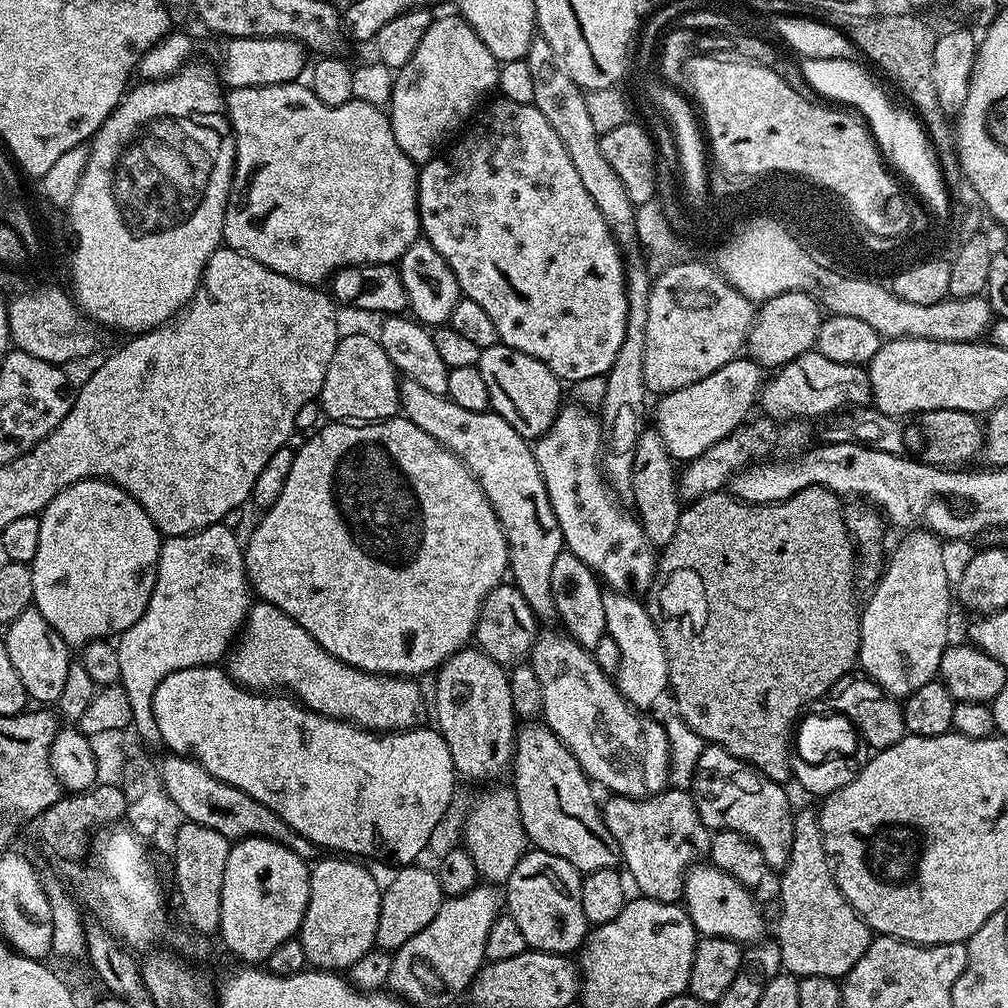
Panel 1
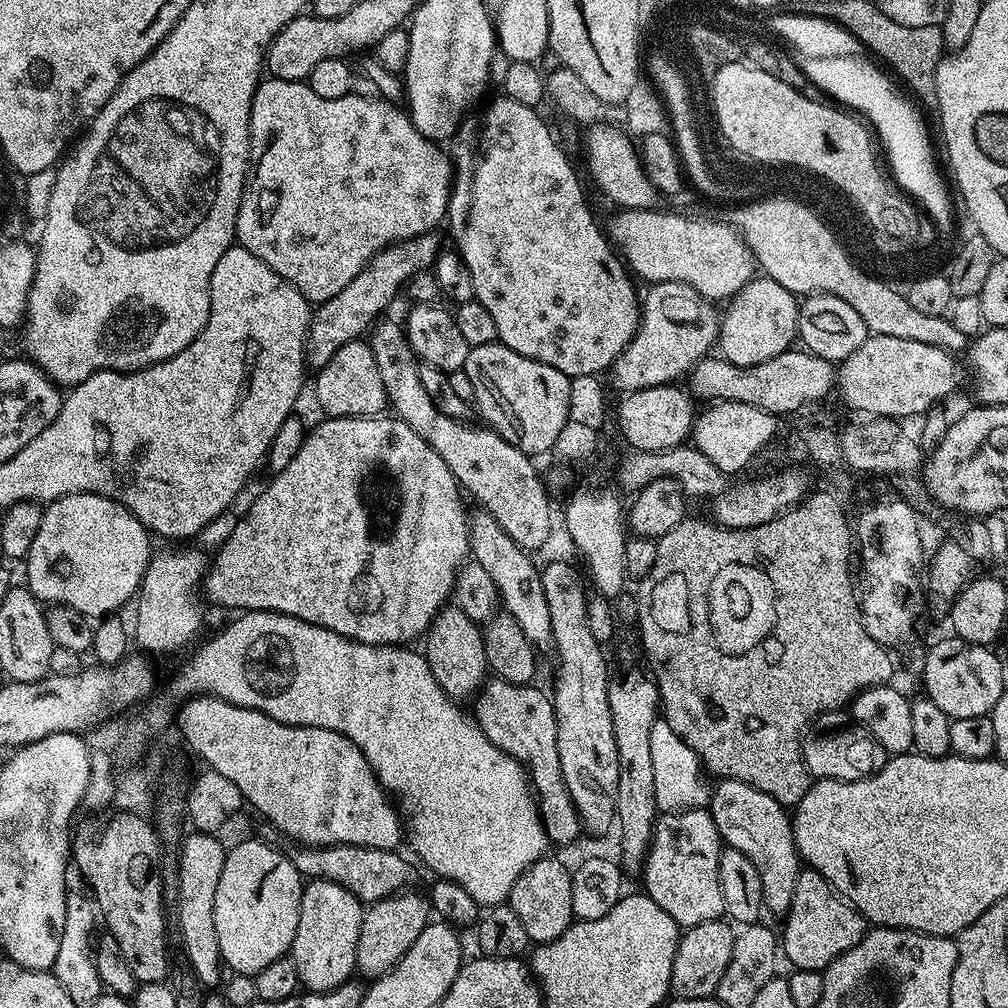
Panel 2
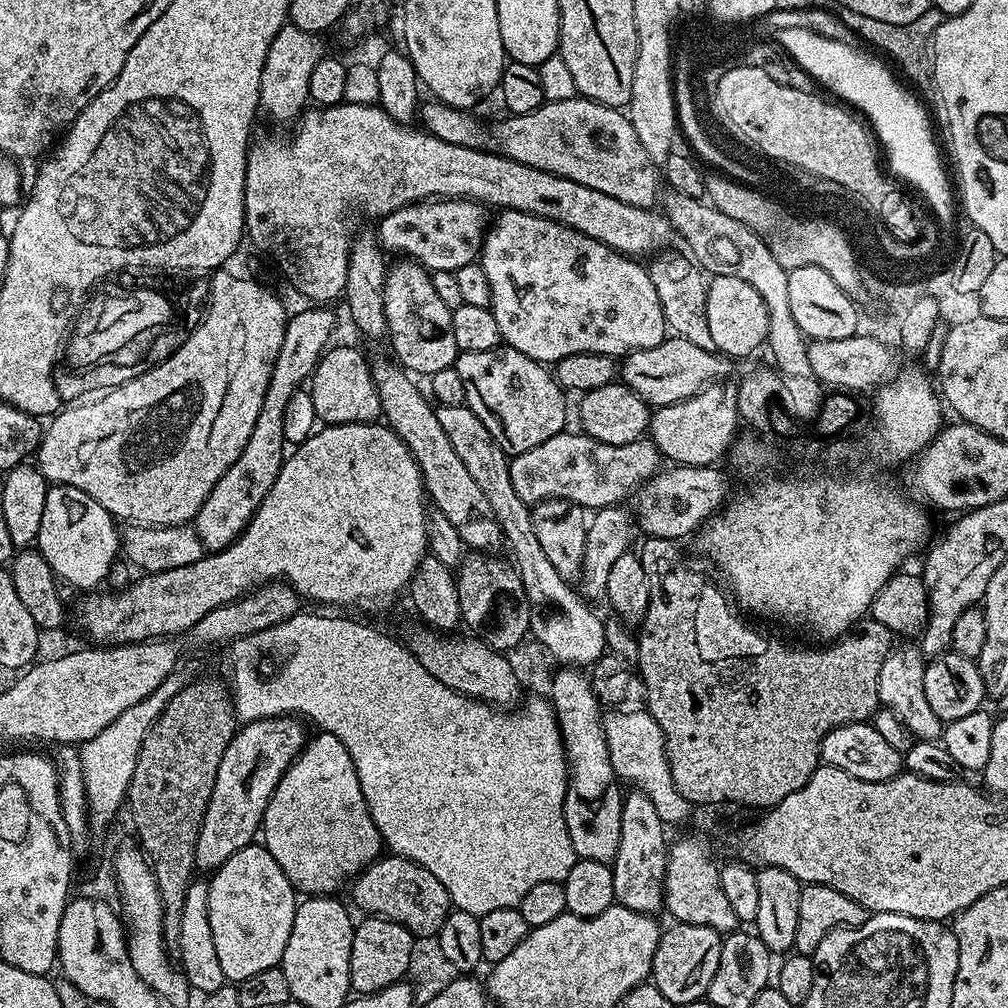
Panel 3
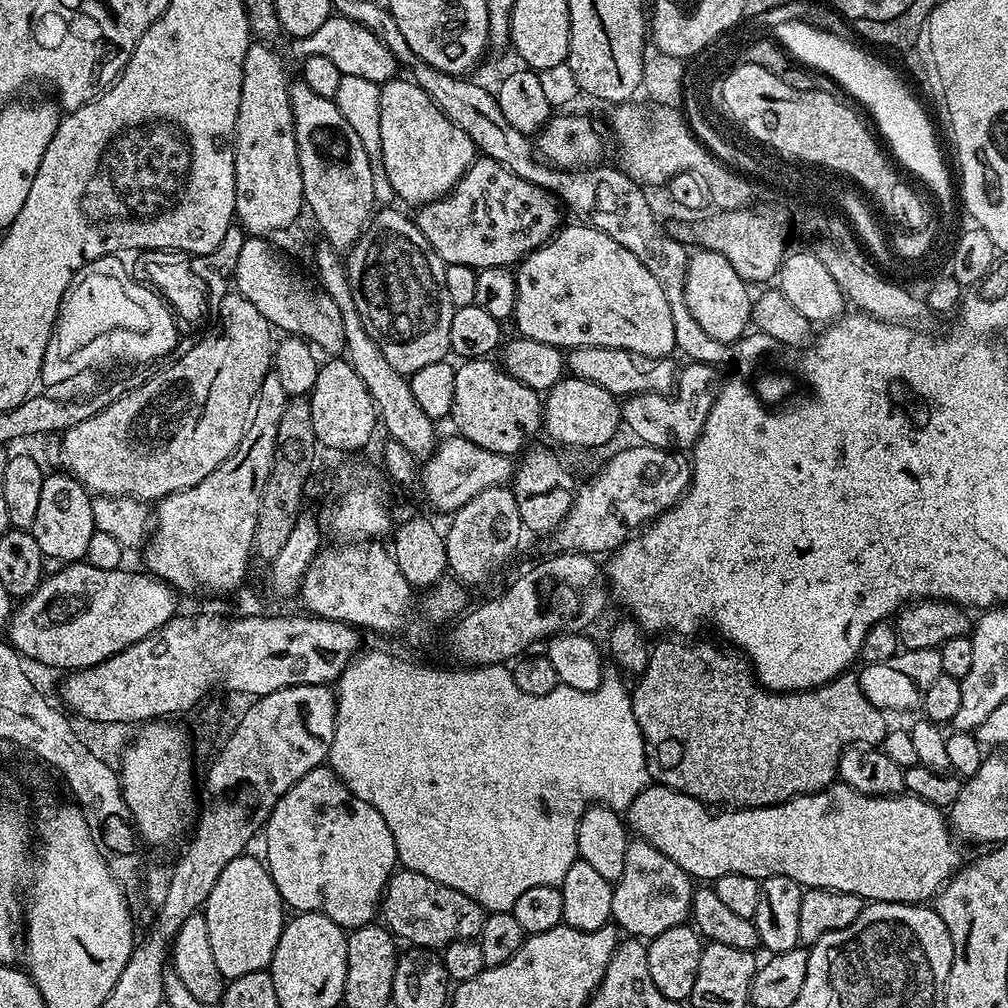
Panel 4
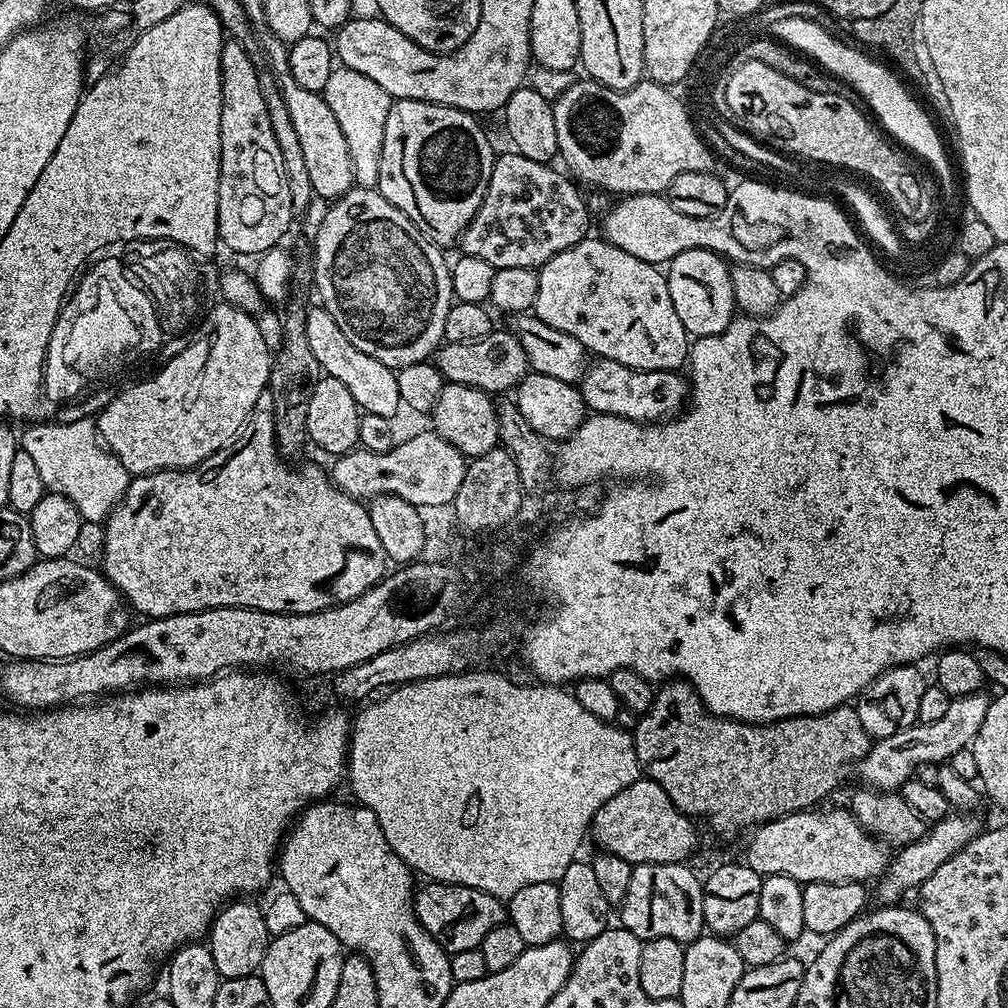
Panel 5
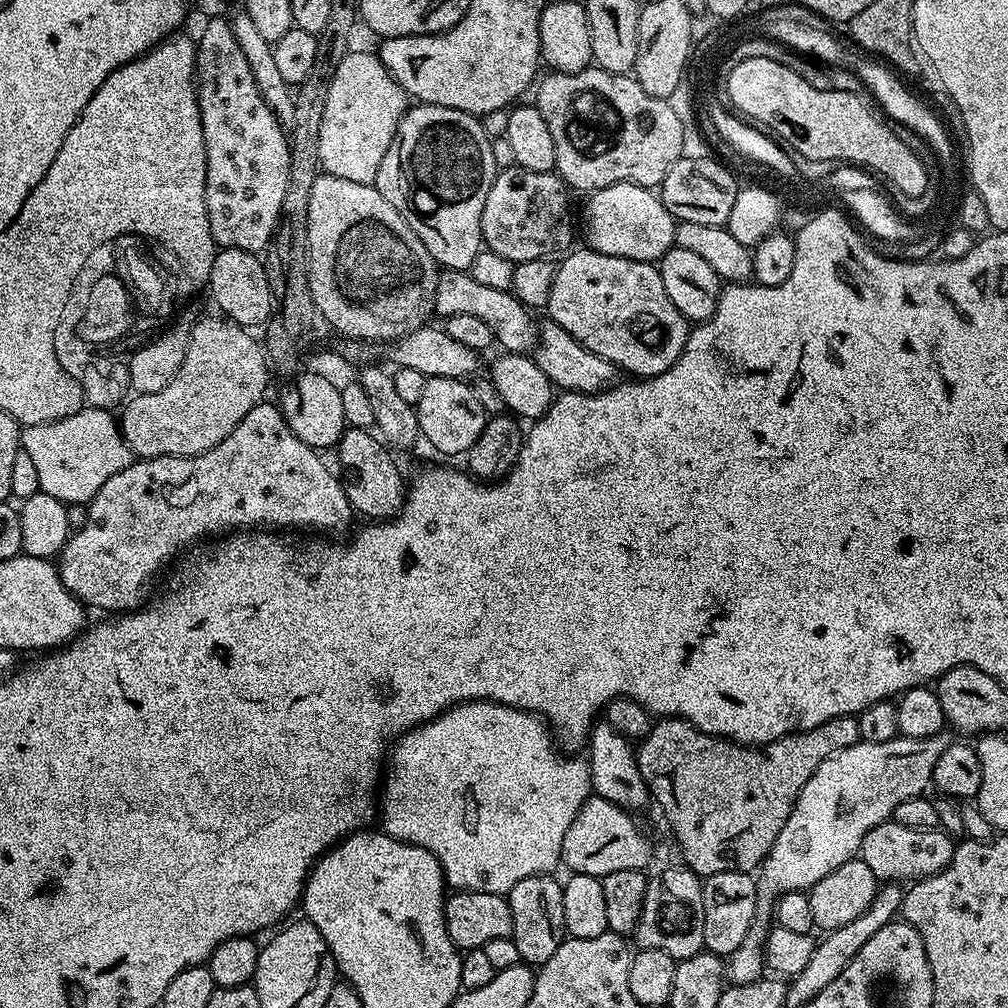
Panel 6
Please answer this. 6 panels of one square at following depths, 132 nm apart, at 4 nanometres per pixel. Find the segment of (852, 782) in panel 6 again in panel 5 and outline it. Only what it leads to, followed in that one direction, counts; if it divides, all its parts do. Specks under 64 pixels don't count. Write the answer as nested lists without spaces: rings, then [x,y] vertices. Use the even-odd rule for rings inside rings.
[[[983,691],[965,696],[957,696],[950,702],[946,715],[938,718],[938,722],[929,724],[915,723],[885,740],[875,741],[869,747],[864,759],[859,761],[860,776],[865,785],[881,790],[898,790],[906,781],[913,779],[916,768],[923,763],[941,765],[951,761],[958,750],[969,747],[982,727],[986,718],[989,697]]]

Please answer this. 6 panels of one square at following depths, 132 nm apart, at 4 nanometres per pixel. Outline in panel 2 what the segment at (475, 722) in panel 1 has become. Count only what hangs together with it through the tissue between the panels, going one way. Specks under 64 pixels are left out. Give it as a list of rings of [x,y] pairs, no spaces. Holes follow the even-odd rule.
[[[445,606],[432,620],[423,637],[423,644],[422,655],[430,666],[430,674],[434,674],[438,686],[442,686],[446,695],[457,702],[464,702],[467,696],[468,699],[475,697],[490,672],[486,662],[486,646],[481,625],[466,618],[466,614],[462,614],[460,608]]]

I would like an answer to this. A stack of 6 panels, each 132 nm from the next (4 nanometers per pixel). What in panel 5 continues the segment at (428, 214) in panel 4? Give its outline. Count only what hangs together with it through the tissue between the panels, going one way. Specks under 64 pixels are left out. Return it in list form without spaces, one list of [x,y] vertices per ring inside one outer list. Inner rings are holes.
[[[514,150],[508,152],[493,161],[491,180],[482,206],[461,236],[461,251],[467,256],[480,257],[497,269],[506,266],[539,269],[562,250],[569,249],[587,237],[592,214],[588,210],[587,199],[579,192],[581,189],[577,183],[563,171],[560,173],[551,165],[534,162]]]

